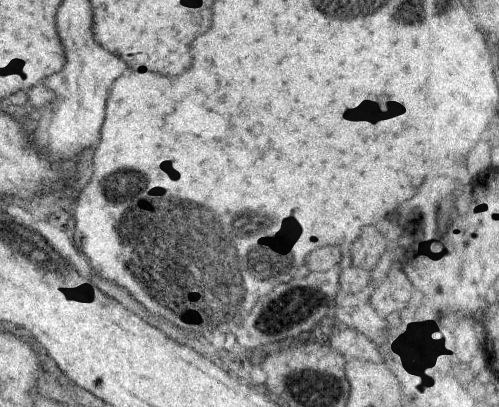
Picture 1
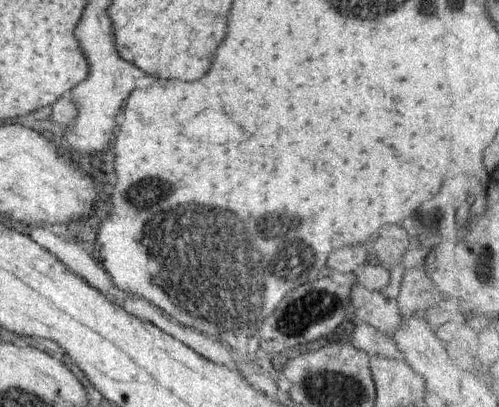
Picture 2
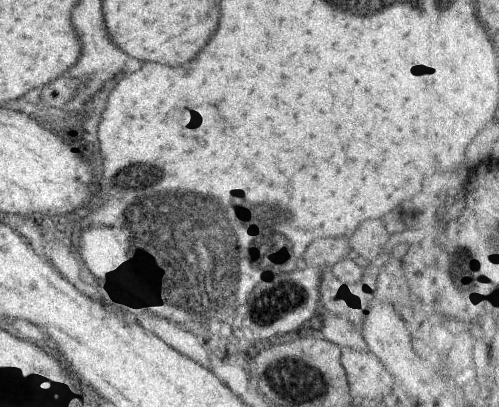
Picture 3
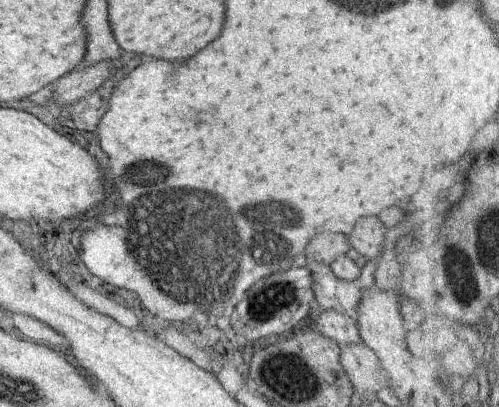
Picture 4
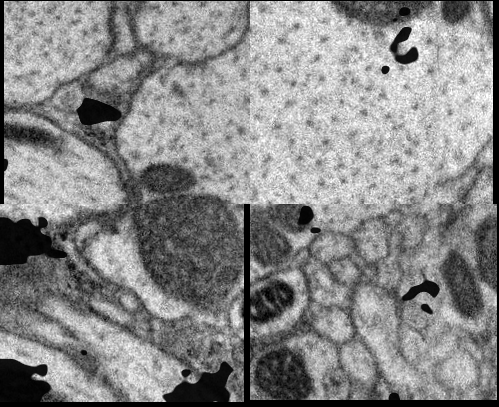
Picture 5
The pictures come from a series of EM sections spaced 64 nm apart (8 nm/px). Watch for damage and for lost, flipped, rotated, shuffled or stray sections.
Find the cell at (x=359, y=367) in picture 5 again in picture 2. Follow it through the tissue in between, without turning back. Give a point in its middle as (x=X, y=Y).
(x=395, y=383)

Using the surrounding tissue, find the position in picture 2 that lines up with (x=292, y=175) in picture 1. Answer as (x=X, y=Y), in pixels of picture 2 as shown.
(x=311, y=180)

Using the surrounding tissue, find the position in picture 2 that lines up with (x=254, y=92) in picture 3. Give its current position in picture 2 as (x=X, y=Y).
(x=270, y=99)

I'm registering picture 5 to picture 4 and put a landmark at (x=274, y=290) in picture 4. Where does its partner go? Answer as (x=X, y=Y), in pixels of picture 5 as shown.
(x=277, y=293)

